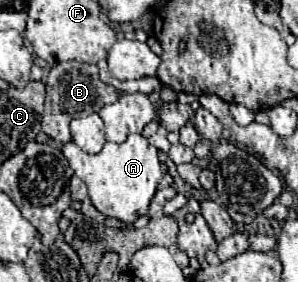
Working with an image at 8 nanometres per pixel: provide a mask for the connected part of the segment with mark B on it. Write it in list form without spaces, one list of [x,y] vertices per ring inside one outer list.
[[[78,61],[58,63],[48,73],[48,81],[46,81],[46,105],[44,105],[44,117],[42,117],[42,131],[50,135],[54,141],[68,143],[70,141],[70,121],[74,119],[74,115],[98,113],[104,105],[116,102],[120,94],[120,91],[112,85],[100,83],[96,65],[86,65]]]

